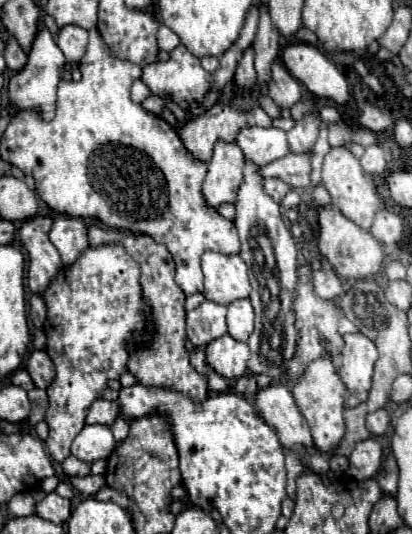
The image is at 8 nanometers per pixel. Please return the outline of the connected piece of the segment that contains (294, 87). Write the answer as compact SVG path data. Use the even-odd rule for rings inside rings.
M273 63L271 67L273 71L273 79L267 87L267 95L283 109L291 109L297 101L301 101L303 97L303 87L301 83L287 71L287 67L283 67L281 63Z

